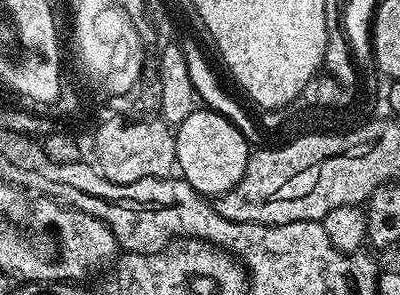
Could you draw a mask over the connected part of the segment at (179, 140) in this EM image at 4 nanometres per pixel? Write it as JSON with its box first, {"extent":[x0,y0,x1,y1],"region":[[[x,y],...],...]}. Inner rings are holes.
{"extent":[174,106,249,198],"region":[[[200,106],[193,114],[189,114],[189,118],[185,118],[185,122],[177,125],[174,134],[175,163],[178,171],[182,179],[186,180],[189,186],[193,186],[193,190],[197,190],[200,196],[222,198],[238,186],[247,169],[249,145],[233,121],[227,120],[221,113],[214,112],[206,106]]]}

